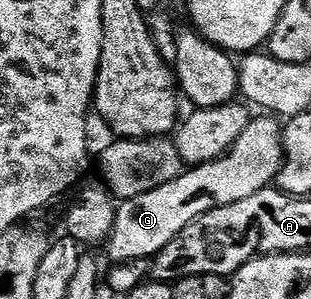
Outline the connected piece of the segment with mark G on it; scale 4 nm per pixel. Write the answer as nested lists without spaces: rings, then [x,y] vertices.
[[[256,115],[246,127],[246,132],[235,143],[235,147],[212,164],[201,164],[184,171],[173,182],[165,182],[165,186],[157,186],[157,190],[149,190],[145,194],[137,194],[137,198],[122,201],[115,209],[115,221],[111,231],[111,239],[105,245],[108,261],[120,264],[126,260],[151,260],[185,226],[189,226],[197,218],[209,214],[209,210],[217,210],[221,206],[229,206],[233,202],[241,202],[241,198],[249,198],[249,194],[257,194],[262,188],[270,188],[275,184],[275,175],[283,165],[283,130],[284,125],[274,115]]]

